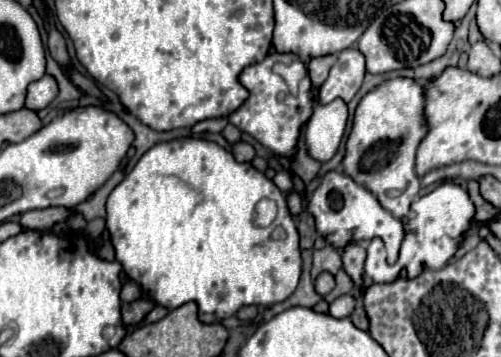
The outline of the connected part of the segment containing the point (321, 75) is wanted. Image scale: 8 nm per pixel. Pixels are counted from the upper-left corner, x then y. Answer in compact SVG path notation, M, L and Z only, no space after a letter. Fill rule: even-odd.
M321 56L321 58L311 58L307 64L309 70L309 78L311 78L311 96L315 96L317 88L327 80L331 66L335 64L337 56Z

